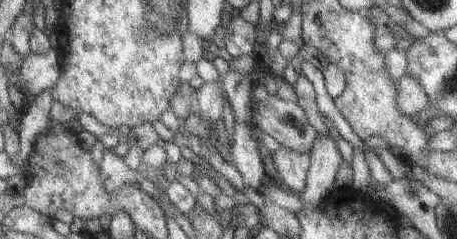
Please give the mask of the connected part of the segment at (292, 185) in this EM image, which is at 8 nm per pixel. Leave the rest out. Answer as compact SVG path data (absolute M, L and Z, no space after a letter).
M279 146L277 151L271 152L271 157L272 163L278 171L278 185L293 193L302 190L309 166L309 155Z

